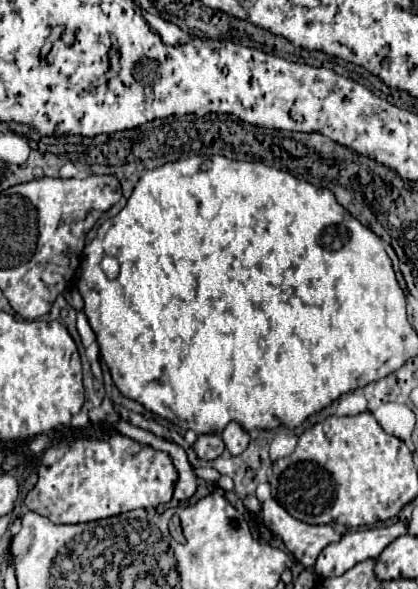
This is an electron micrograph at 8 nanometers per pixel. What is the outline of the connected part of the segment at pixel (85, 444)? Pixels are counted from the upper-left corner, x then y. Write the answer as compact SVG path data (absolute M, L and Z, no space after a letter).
M113 432L107 438L97 438L97 440L77 438L77 440L61 440L59 444L51 444L43 452L37 472L39 472L39 480L35 488L25 496L25 506L27 510L49 518L53 524L93 522L93 520L117 516L135 508L155 508L173 498L173 488L179 478L179 474L175 472L173 460L167 452L145 446L119 432Z

